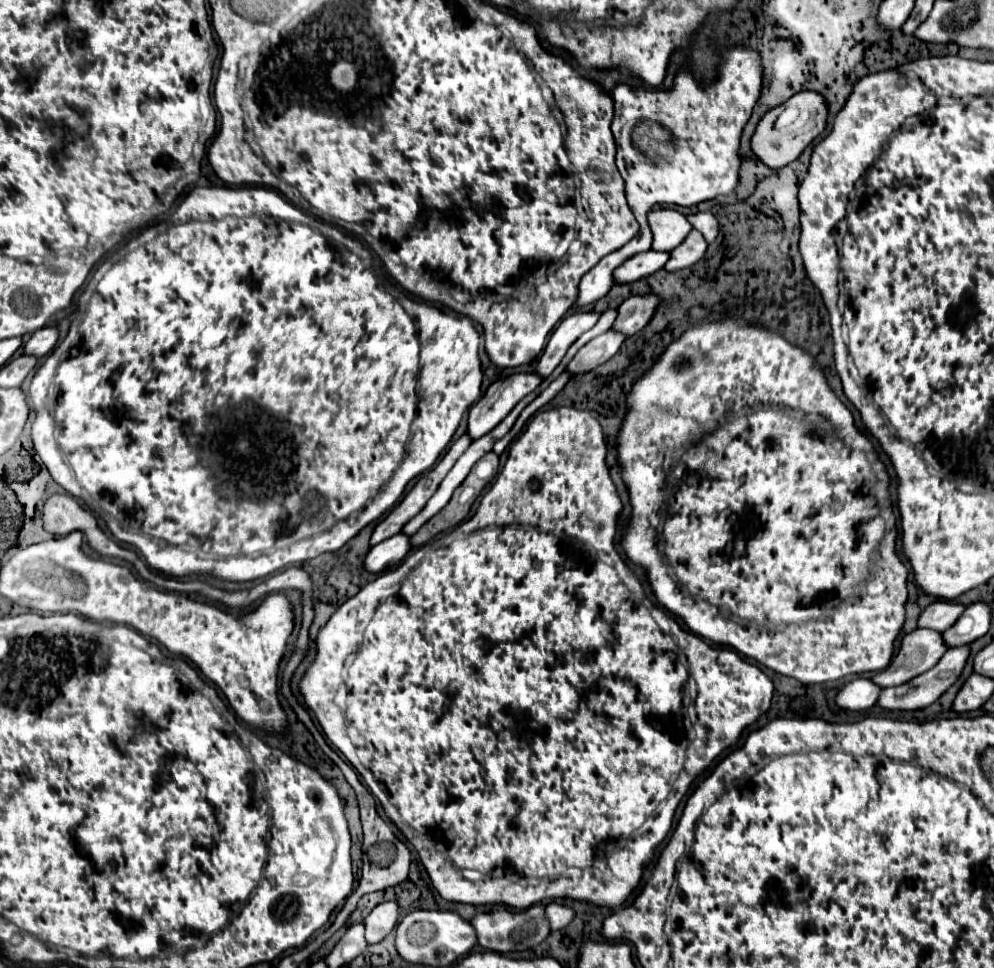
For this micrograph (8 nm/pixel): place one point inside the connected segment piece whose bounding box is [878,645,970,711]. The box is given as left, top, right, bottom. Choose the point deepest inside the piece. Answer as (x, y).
(921, 691)

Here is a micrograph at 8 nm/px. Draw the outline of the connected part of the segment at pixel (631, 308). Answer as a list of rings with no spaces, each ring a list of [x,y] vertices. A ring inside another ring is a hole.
[[[648,293],[648,295],[632,295],[628,297],[620,307],[618,307],[618,319],[614,323],[616,331],[626,333],[628,337],[636,335],[642,331],[650,319],[654,317],[658,305],[660,305],[660,295]]]

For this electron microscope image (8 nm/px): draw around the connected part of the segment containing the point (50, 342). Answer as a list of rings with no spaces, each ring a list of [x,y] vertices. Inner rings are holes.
[[[44,327],[44,329],[36,331],[32,335],[32,339],[24,345],[24,353],[46,357],[48,353],[52,353],[56,343],[58,343],[58,329],[56,327]]]

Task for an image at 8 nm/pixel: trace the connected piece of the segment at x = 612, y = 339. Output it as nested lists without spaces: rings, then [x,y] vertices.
[[[614,329],[598,335],[596,339],[592,339],[590,343],[586,343],[586,345],[576,353],[576,357],[568,363],[566,371],[570,371],[572,375],[592,371],[592,369],[598,367],[600,363],[608,361],[608,359],[620,349],[620,345],[622,345],[624,341],[626,341],[626,335],[616,333]]]

